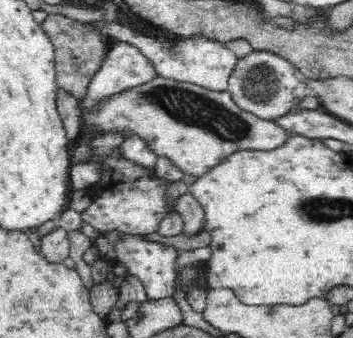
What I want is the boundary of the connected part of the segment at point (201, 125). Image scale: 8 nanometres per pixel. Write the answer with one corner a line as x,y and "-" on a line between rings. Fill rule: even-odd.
157,75
153,80
125,91
105,100
91,112
81,110
82,130
97,134
123,131
127,133
127,137
139,136
147,142
149,150
157,156
165,156
185,174
201,176
237,151
273,151
281,148
287,138
293,135
271,120
259,118
237,106
228,90
212,92
195,84
177,82

